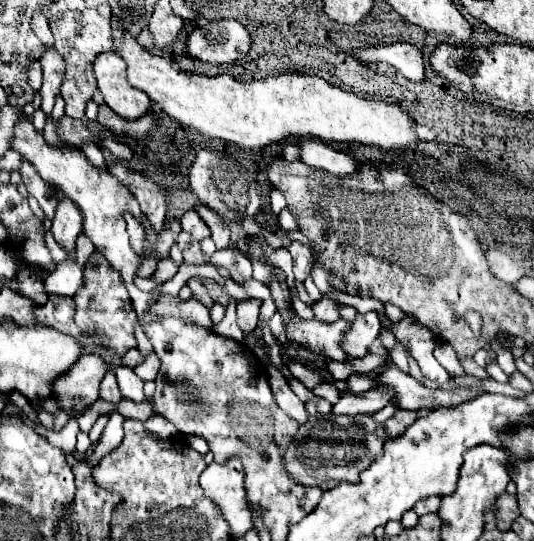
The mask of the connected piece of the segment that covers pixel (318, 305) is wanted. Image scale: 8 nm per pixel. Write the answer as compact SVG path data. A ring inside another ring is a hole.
M322 296L320 300L316 300L312 304L312 312L314 312L314 318L320 320L320 322L334 322L340 318L340 308L344 304L340 304L338 300L330 298L330 296Z

